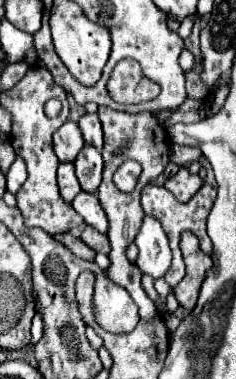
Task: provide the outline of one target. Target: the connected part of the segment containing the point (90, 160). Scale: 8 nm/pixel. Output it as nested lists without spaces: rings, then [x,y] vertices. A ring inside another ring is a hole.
[[[85,146],[73,164],[81,188],[85,192],[95,192],[101,184],[101,172],[103,172],[101,152],[95,146]]]

